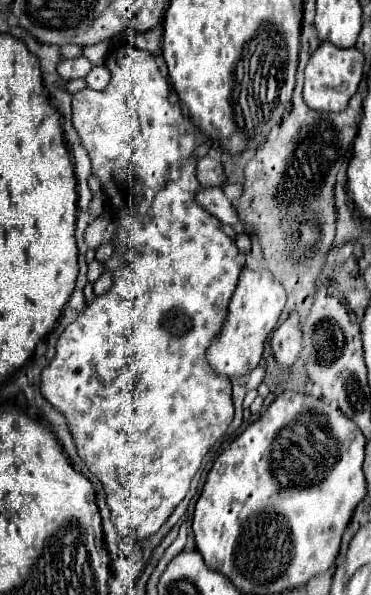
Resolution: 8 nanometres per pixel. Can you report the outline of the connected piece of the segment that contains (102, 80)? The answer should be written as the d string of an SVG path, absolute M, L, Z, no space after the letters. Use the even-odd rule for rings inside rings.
M96 66L92 70L92 74L88 74L86 84L92 90L104 90L110 84L110 72L108 72L108 68L106 66Z

